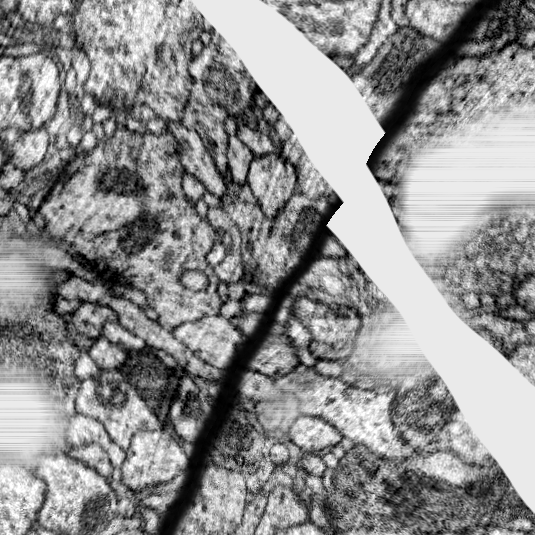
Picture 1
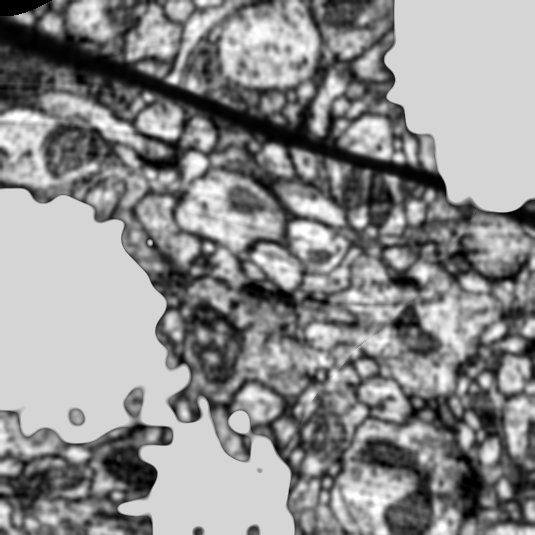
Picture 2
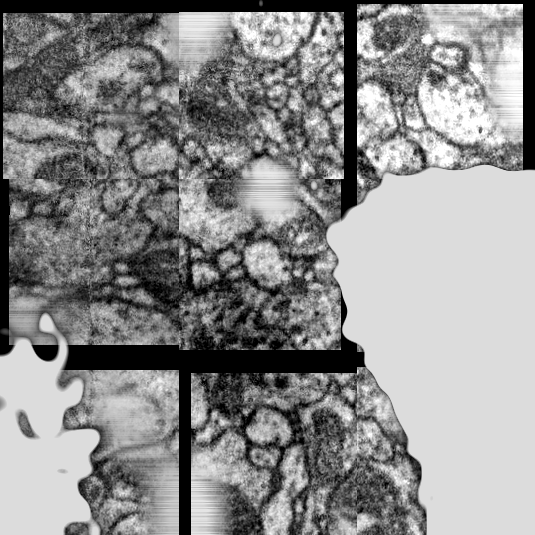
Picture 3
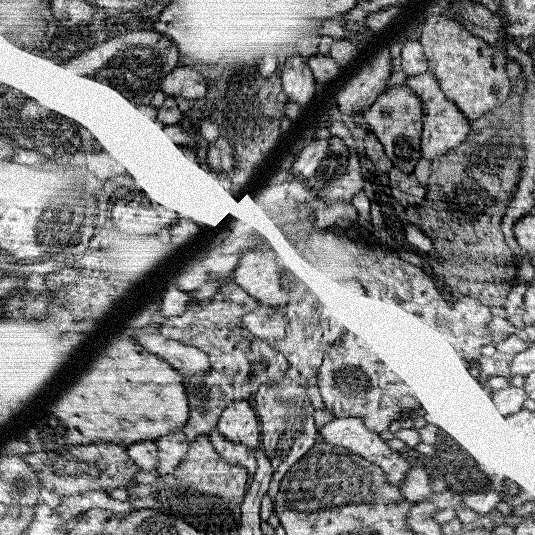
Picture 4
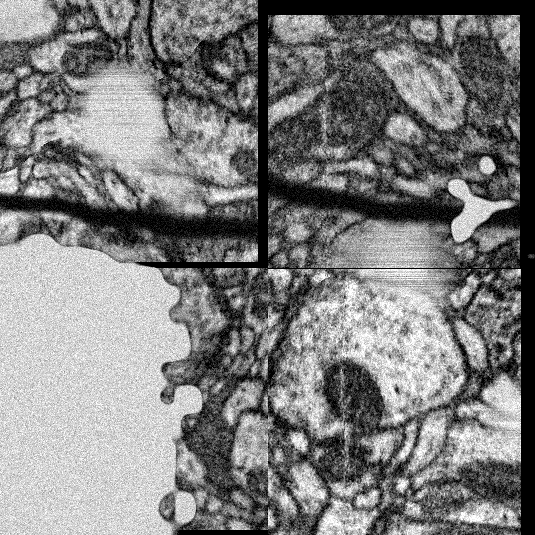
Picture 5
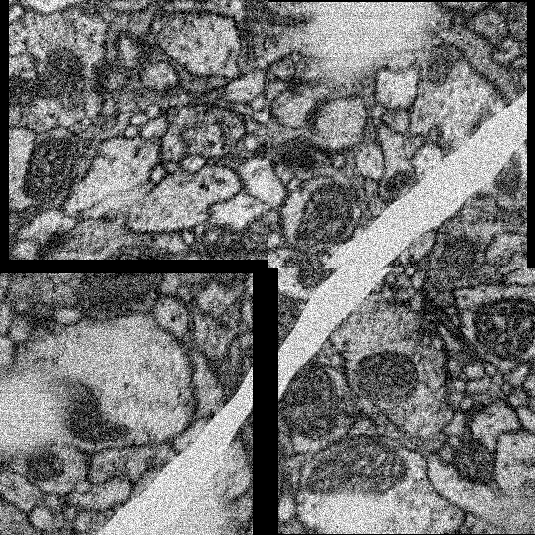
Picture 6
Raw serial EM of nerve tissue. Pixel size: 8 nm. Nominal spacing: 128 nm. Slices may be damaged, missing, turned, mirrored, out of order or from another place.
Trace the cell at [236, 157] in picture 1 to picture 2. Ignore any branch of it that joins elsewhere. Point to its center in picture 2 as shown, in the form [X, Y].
[286, 428]

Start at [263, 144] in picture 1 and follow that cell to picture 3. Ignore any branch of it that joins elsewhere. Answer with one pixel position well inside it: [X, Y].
[266, 457]

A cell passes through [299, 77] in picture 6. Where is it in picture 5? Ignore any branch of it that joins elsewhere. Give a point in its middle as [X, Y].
[32, 87]

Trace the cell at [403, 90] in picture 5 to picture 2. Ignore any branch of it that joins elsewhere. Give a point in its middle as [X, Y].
[151, 35]

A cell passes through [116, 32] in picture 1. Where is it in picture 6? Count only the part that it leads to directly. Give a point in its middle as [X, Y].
[375, 487]

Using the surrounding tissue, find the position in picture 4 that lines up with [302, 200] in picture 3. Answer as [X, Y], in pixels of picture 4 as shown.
[295, 174]

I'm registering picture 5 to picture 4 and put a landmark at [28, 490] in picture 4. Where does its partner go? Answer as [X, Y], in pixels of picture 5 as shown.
[326, 492]

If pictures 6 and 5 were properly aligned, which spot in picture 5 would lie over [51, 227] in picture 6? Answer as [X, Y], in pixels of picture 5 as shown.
[301, 230]

